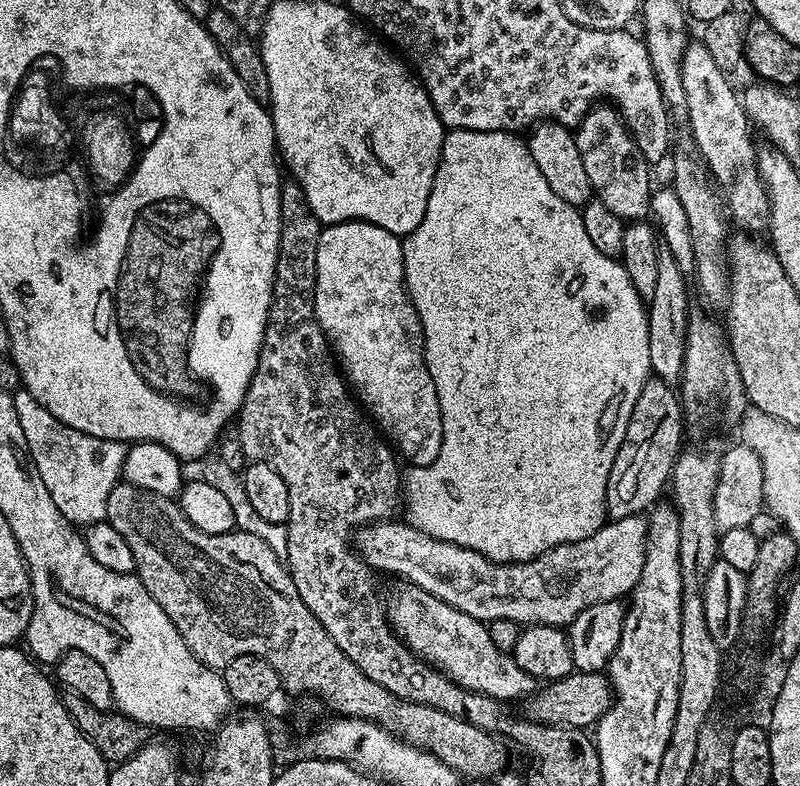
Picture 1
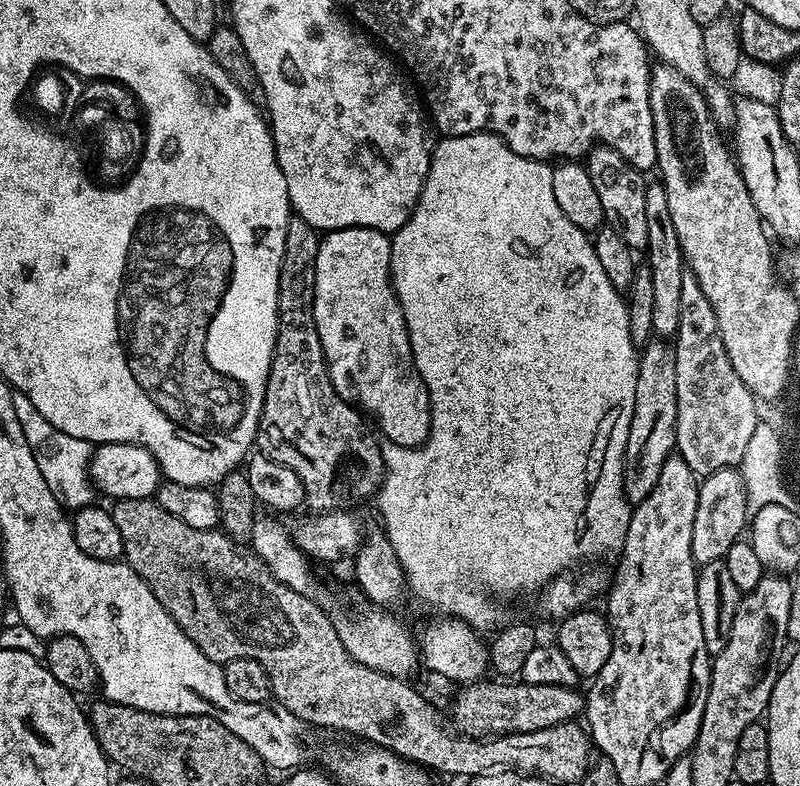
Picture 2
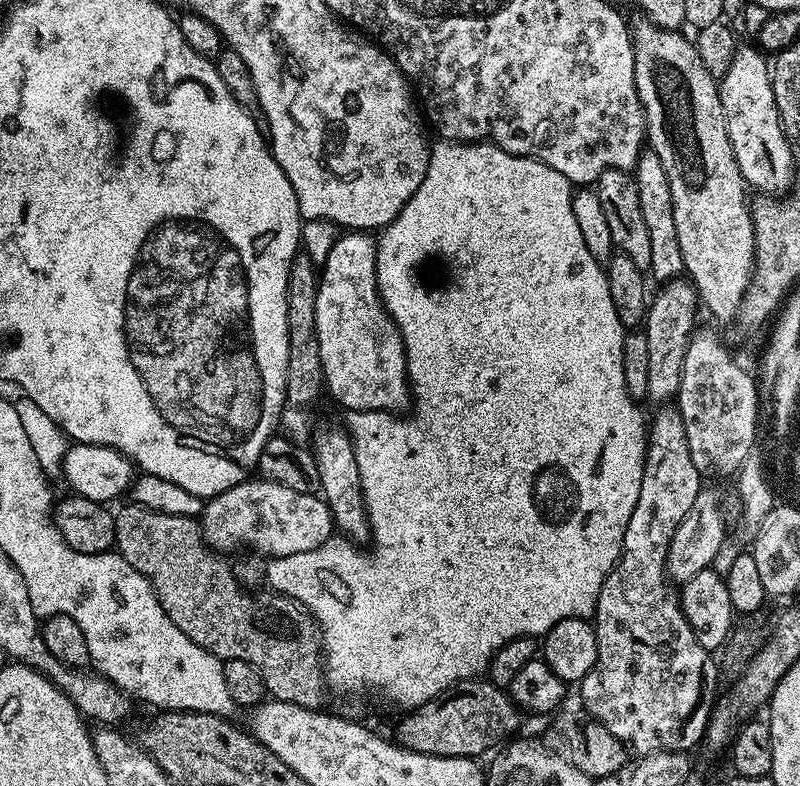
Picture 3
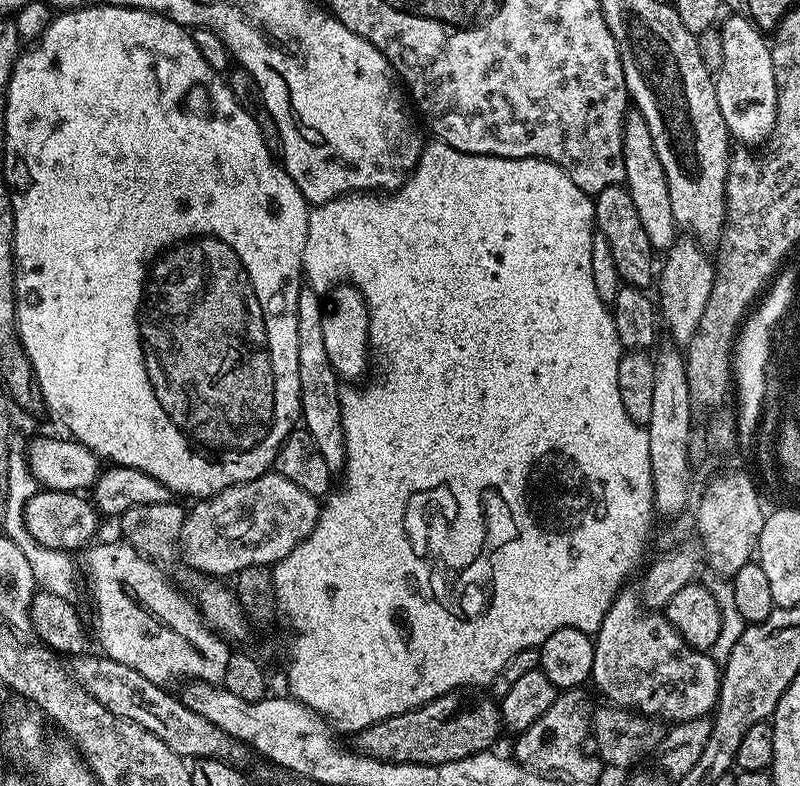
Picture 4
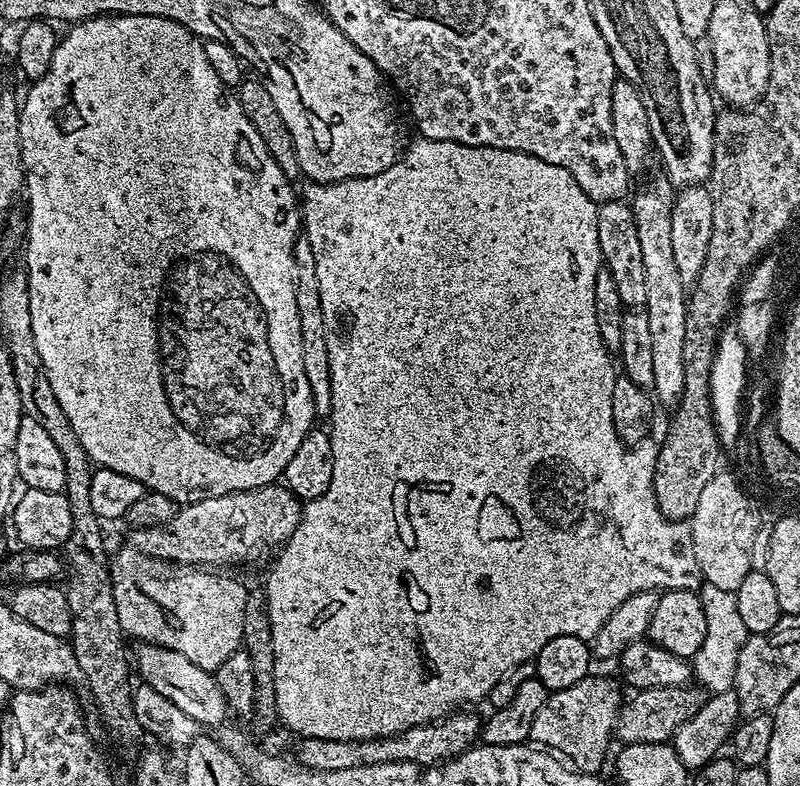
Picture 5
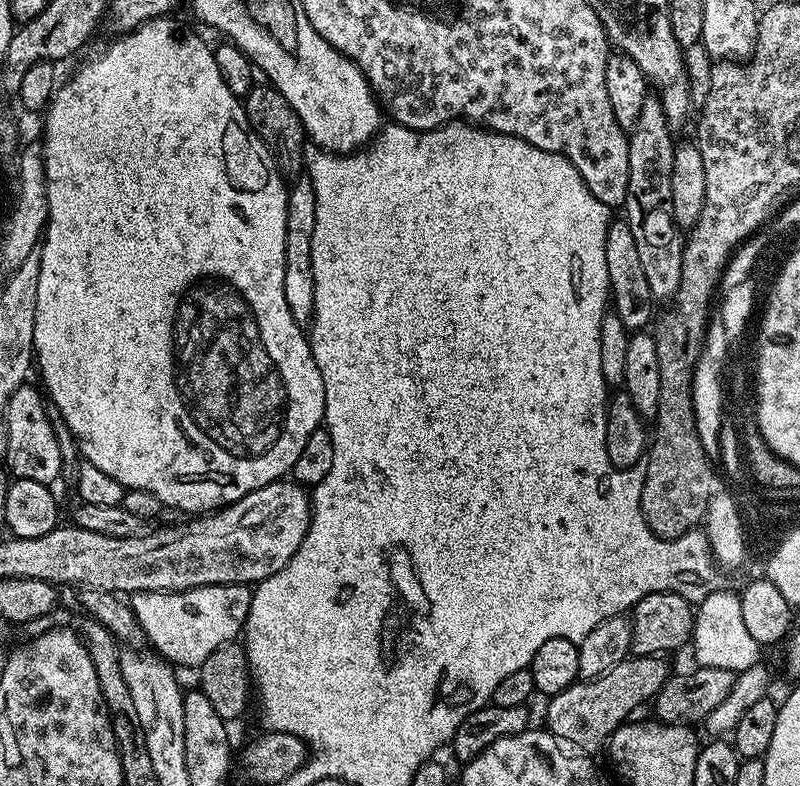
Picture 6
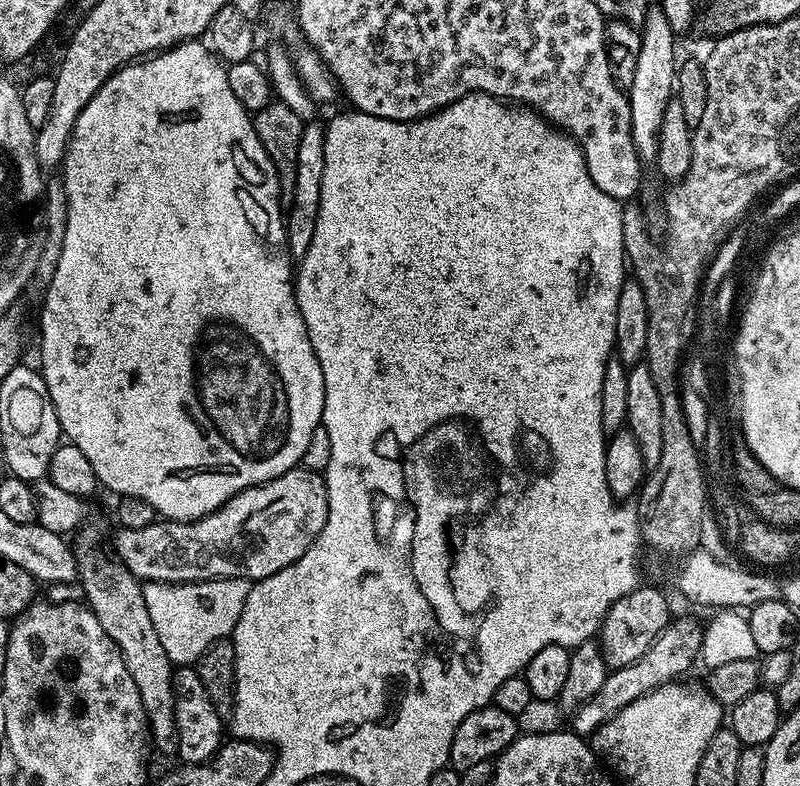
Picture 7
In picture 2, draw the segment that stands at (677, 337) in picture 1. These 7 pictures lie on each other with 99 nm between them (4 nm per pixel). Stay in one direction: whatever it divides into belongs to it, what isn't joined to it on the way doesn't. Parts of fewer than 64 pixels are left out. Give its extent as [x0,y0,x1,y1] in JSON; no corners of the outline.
[646,183,686,338]

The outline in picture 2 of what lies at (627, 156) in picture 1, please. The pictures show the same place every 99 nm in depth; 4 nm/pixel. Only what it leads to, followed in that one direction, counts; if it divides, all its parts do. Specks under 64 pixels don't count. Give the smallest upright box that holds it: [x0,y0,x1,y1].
[586,146,647,250]

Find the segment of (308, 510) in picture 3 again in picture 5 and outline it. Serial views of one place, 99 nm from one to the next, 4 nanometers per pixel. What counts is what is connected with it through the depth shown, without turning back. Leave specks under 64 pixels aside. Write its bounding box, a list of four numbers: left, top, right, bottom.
[128,483,302,566]

